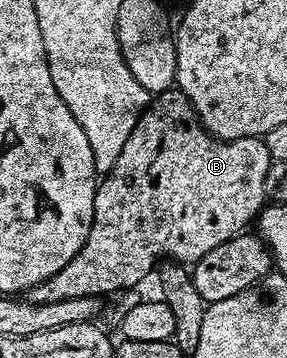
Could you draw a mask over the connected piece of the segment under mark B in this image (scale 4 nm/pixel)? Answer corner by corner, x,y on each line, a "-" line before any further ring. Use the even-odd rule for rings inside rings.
177,90
157,93
146,105
146,109
142,111
141,118
136,122
136,130
132,130
132,134
128,134
128,142
124,142
124,150
120,150
120,158
116,158
116,166
112,166
112,170
105,173
97,181
94,189
92,226
88,230
88,238
84,242
84,246
78,251
76,258
72,258
72,262
68,262
68,266
64,266
64,270
60,270
48,277
35,288
29,289
28,299
30,303
64,302
68,298
84,298
85,296
106,298
109,292
118,292
121,288
133,290
140,278
153,273
156,265
165,260
177,261
185,266
193,266
198,260
204,258
204,254
208,254
210,250
215,249
222,242
228,242
229,239
232,239
233,236
243,230
249,229
257,221
259,212
268,204
266,191
264,190
264,178
268,178
271,163
268,146
263,137
249,136
248,138
236,138
235,140
219,140
218,137
211,136
203,128
192,102
188,102
185,94

